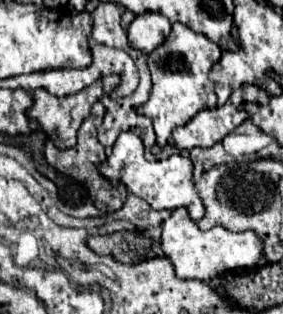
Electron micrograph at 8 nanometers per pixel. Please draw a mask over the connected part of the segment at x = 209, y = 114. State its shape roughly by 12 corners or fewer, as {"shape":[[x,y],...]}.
{"shape":[[230,103],[174,129],[178,149],[210,147],[248,113]]}

